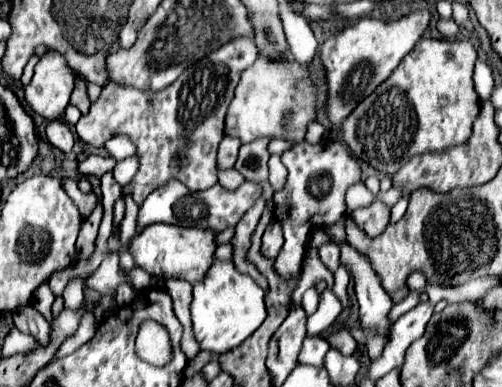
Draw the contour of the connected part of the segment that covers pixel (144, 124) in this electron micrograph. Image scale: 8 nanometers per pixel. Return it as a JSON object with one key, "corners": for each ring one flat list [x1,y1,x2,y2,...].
{"corners":[[235,38,189,66,173,84,159,92,127,88,109,80,99,100,75,124,77,136,95,148,101,148,113,134,131,138,137,146,141,166,135,180,123,186,123,198,131,196,137,206,143,204,147,194,171,178,181,180,191,192,207,190,217,184,217,148,225,136,225,114,233,100,233,90,241,72,255,62,255,56,257,46,253,40]]}

